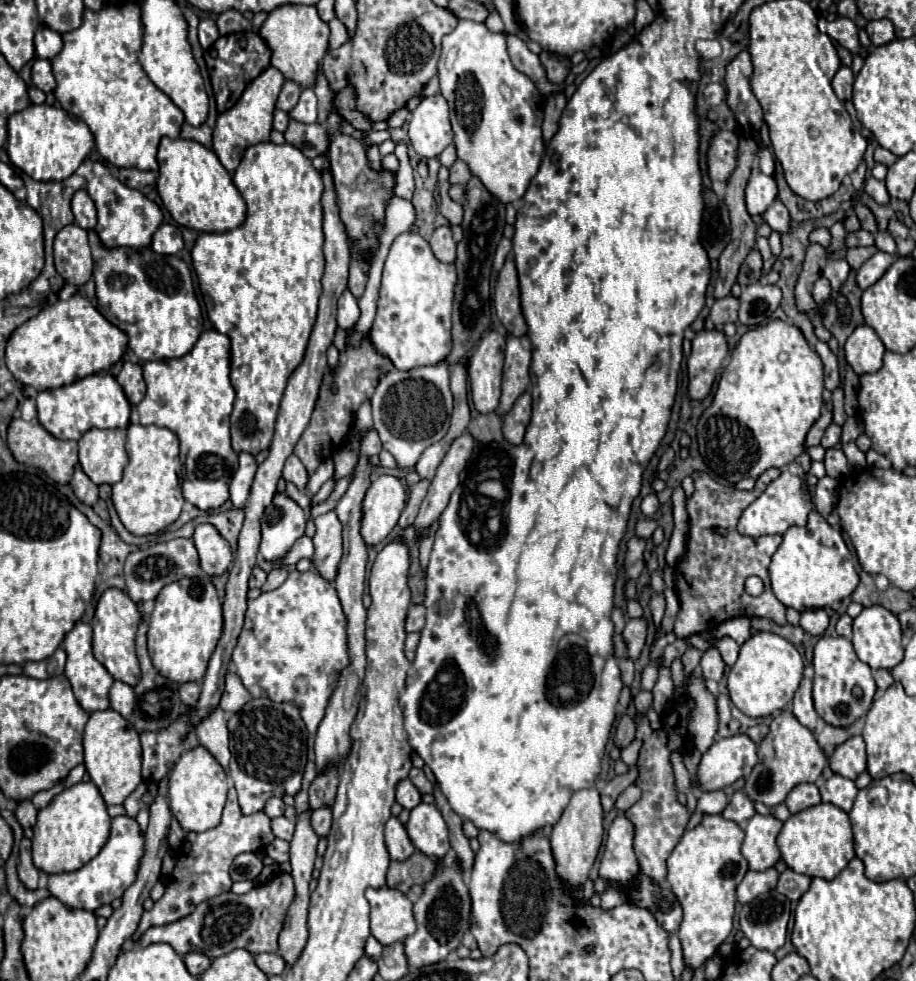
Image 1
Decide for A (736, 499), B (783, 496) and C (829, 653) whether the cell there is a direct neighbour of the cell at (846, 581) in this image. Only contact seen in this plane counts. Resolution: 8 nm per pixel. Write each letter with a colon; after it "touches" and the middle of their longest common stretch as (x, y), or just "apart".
A: touches (769, 576)
B: touches (798, 524)
C: apart

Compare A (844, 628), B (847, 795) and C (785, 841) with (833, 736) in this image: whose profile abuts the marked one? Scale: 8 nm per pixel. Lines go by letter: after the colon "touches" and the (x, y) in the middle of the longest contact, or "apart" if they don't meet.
A: apart
B: apart
C: apart

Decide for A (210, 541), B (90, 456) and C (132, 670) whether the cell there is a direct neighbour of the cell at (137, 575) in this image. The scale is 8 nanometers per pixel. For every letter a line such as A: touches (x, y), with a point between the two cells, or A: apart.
A: touches (197, 554)
B: apart
C: touches (128, 596)

